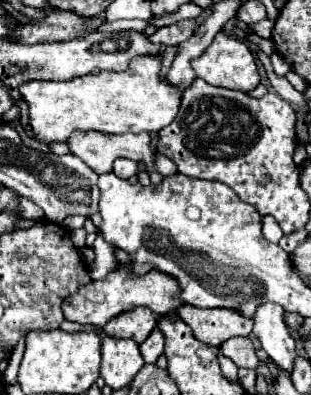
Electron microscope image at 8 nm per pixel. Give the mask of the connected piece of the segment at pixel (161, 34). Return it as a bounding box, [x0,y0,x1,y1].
[149,20,195,46]

